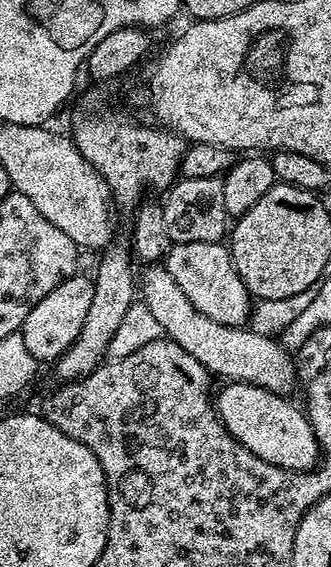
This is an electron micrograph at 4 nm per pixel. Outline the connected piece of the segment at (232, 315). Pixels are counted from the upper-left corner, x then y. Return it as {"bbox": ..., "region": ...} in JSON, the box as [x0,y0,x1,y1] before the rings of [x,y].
{"bbox":[164,242,252,328],"region":[[[188,242],[176,244],[164,257],[164,266],[172,278],[176,278],[176,286],[184,290],[184,295],[200,314],[208,314],[212,322],[220,322],[224,326],[241,328],[250,319],[252,297],[244,286],[240,274],[230,257],[229,247],[219,242]]]}

